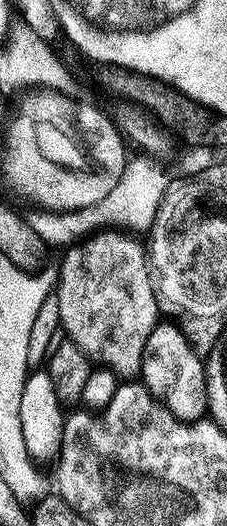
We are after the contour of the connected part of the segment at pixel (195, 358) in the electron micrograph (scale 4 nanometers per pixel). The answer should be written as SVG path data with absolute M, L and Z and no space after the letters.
M160 321L153 333L149 333L145 341L141 382L155 400L163 403L182 423L195 423L208 414L204 360L192 349L185 333L174 321Z

